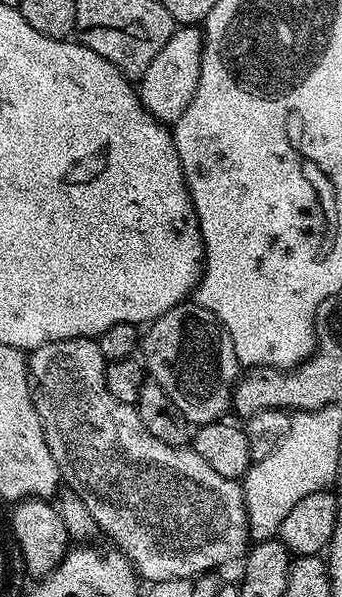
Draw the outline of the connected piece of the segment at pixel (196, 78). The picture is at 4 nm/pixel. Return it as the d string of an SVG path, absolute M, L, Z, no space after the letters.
M179 25L168 44L156 52L156 60L152 60L152 64L148 64L142 73L136 86L138 99L156 121L163 124L178 122L180 116L184 116L184 108L192 104L192 96L196 96L196 88L200 84L203 45L204 34L197 25Z

